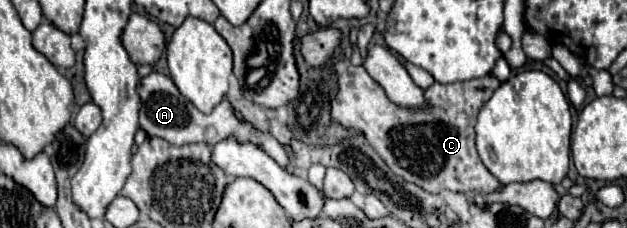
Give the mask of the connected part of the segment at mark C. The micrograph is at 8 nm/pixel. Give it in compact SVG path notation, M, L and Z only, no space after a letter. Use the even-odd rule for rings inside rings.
M318 28L302 36L300 52L310 68L324 70L330 68L338 80L338 96L332 104L332 120L348 130L358 130L364 134L368 144L378 152L386 166L406 182L412 182L426 192L438 194L442 190L456 192L476 192L488 194L498 190L502 184L490 176L476 152L476 118L478 110L490 100L500 82L494 76L484 76L466 82L438 84L434 82L426 92L430 100L430 112L414 112L390 104L382 88L370 78L364 66L352 66L350 60L338 52L342 44L342 32L338 28Z

